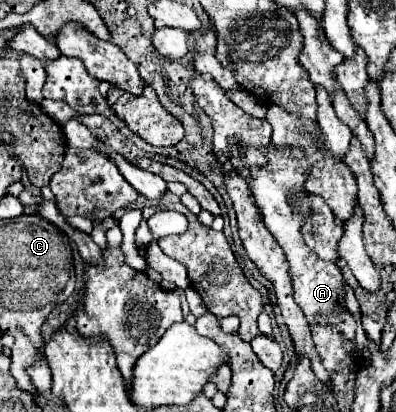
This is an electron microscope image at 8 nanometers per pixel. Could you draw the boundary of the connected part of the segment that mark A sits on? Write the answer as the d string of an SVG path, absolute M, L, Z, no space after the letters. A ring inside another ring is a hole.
M272 144L268 146L266 156L268 156L268 166L252 168L252 194L262 210L262 220L290 262L294 298L300 304L300 308L304 310L308 324L318 326L318 322L330 322L330 314L334 314L338 310L346 310L342 272L334 262L320 260L304 244L304 238L300 234L300 224L304 218L300 214L296 214L288 204L290 194L304 190L302 184L304 184L304 174L306 174L308 162L302 158L300 150L294 150L294 152L292 150L274 150Z

